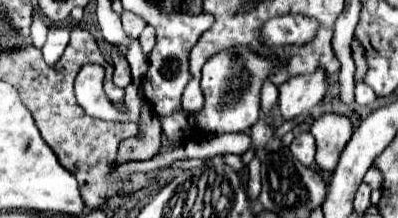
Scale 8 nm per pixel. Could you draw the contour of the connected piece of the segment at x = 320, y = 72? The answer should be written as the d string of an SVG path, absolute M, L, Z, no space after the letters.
M316 68L312 74L298 74L288 78L278 86L278 106L284 120L306 116L326 94L328 90L328 74L324 68Z

